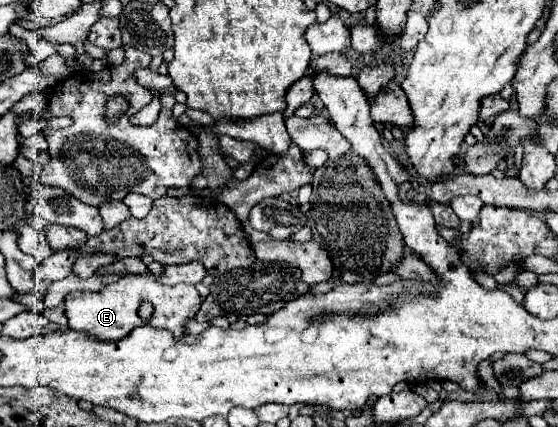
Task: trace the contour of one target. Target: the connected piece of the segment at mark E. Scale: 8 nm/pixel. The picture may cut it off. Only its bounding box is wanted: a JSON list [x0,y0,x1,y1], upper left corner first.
[64,272,202,342]

